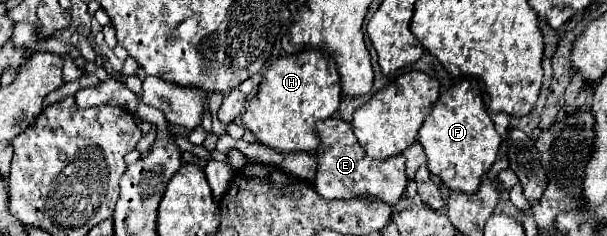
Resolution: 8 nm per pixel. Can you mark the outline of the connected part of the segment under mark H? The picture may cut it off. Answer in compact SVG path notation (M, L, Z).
M304 50L292 56L282 56L268 66L258 94L248 102L242 114L242 124L258 142L282 154L302 150L314 152L320 142L316 122L334 116L340 108L340 100L342 88L334 58L322 50Z

